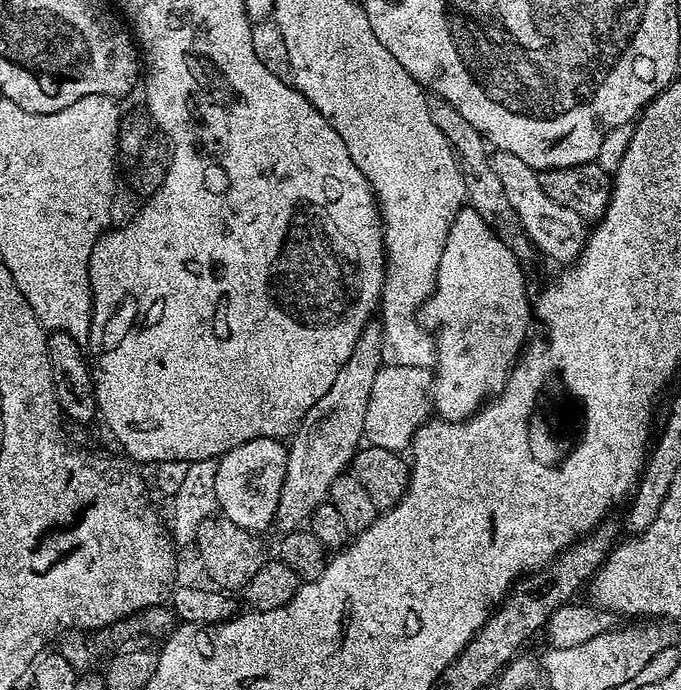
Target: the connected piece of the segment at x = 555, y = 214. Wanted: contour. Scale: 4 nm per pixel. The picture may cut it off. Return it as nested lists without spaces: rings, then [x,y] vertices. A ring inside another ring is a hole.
[[[497,151],[492,156],[494,174],[498,174],[502,182],[502,190],[506,190],[506,198],[518,218],[520,227],[528,237],[531,247],[536,248],[544,256],[557,260],[560,266],[573,264],[580,256],[586,243],[586,223],[572,209],[558,205],[542,190],[535,168],[526,166],[522,158],[514,158],[514,154]]]

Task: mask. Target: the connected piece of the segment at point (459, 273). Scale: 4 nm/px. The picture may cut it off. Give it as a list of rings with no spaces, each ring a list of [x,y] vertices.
[[[461,207],[452,219],[444,243],[436,287],[418,309],[423,327],[434,330],[436,362],[430,404],[439,419],[468,420],[504,389],[512,369],[516,367],[516,361],[525,351],[524,339],[534,325],[534,304],[530,296],[528,300],[528,284],[524,281],[524,272],[520,268],[523,268],[521,261],[500,239],[492,225],[487,224],[475,208]]]

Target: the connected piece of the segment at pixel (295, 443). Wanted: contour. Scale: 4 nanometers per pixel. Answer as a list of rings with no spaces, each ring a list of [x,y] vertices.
[[[369,322],[364,327],[346,366],[338,370],[334,386],[310,406],[310,410],[300,419],[300,425],[290,437],[288,447],[289,462],[286,465],[286,478],[282,483],[281,497],[278,500],[274,523],[277,533],[294,532],[300,524],[309,519],[319,504],[325,503],[330,486],[339,476],[349,471],[352,457],[356,455],[364,440],[366,422],[366,402],[370,402],[370,390],[374,386],[374,374],[382,366],[380,347],[382,330],[379,323]]]

